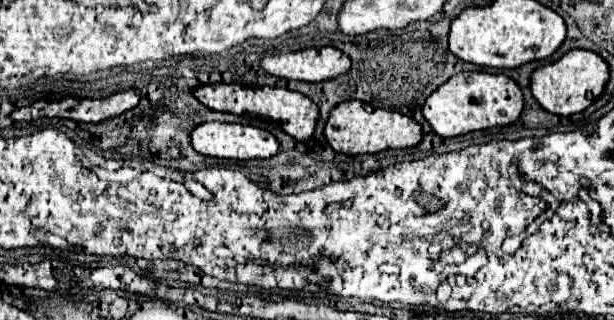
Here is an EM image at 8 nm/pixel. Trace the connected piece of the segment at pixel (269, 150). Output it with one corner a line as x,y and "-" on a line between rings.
203,123
201,127
193,129
191,143
201,155
219,157
219,159
235,159
235,161
269,159
277,155
279,151
279,141
271,131
259,129
253,125
239,125
239,123

